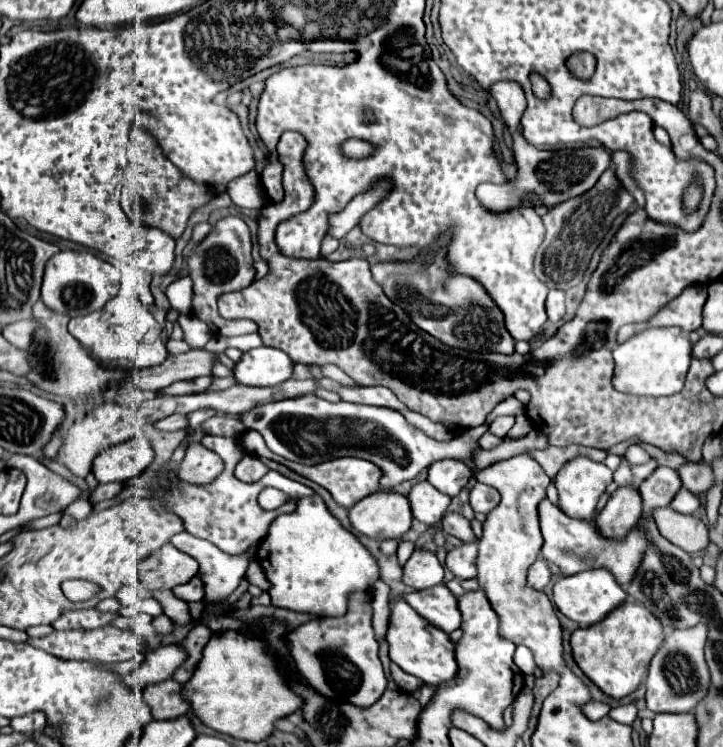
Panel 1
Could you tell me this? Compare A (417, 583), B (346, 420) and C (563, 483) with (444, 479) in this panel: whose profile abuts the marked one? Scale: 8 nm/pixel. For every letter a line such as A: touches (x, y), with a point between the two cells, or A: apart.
A: apart
B: touches (445, 458)
C: apart

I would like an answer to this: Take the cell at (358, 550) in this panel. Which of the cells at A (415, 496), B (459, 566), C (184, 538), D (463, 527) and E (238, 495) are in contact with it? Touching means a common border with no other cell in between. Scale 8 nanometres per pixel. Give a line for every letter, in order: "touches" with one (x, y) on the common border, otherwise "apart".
A: apart
B: apart
C: touches (256, 551)
D: apart
E: touches (284, 513)

